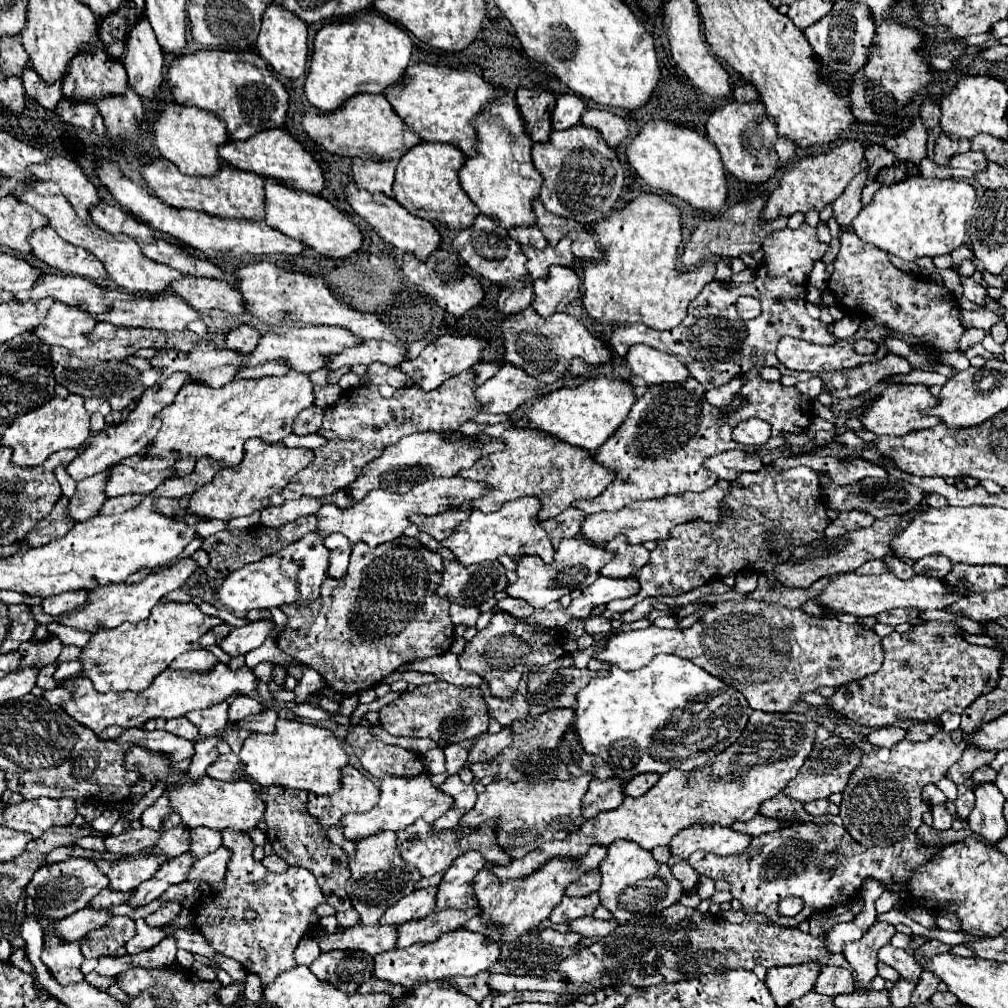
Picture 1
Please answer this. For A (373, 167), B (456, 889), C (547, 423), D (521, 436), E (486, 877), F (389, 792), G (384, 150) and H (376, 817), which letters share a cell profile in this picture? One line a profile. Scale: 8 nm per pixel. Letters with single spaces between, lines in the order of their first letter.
A
B
C
D
E
F H
G

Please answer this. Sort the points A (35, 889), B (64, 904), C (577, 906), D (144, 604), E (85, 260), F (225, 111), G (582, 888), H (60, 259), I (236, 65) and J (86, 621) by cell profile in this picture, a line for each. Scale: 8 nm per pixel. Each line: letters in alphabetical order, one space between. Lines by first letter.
A B
C
D J
E H
F I
G

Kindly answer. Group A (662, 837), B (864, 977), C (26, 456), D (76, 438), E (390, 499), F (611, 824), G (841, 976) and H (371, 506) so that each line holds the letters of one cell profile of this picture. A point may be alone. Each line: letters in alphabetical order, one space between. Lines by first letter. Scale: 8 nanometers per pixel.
A F
B
C D
E H
G

